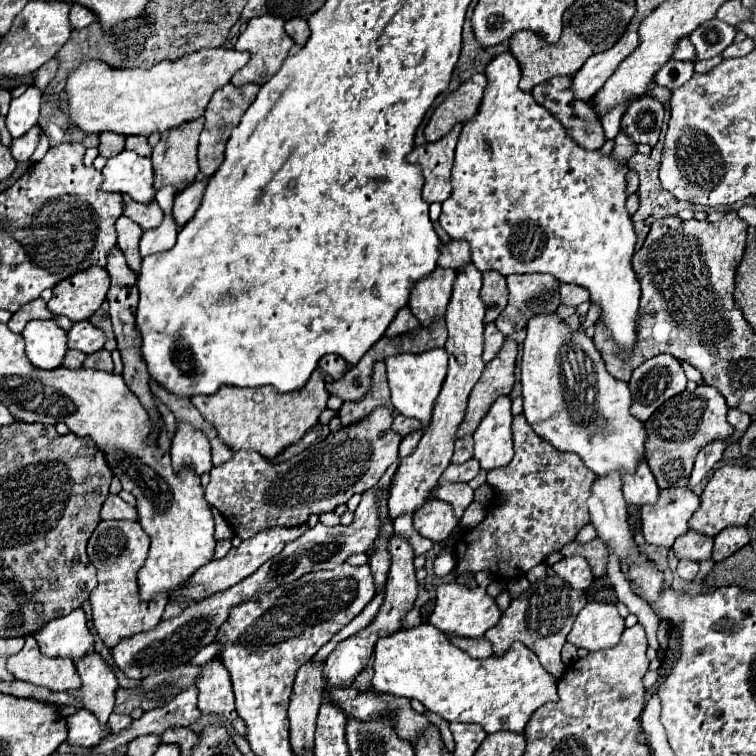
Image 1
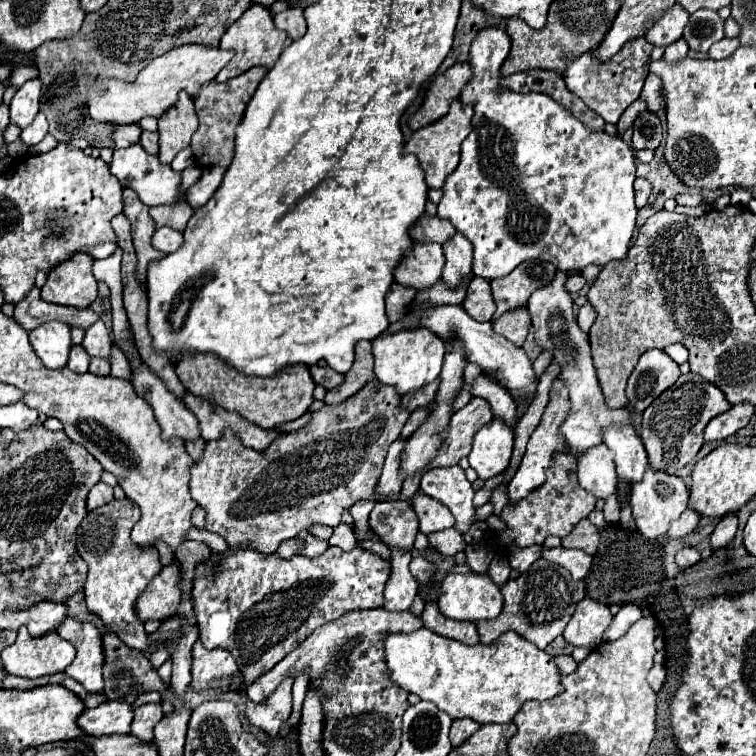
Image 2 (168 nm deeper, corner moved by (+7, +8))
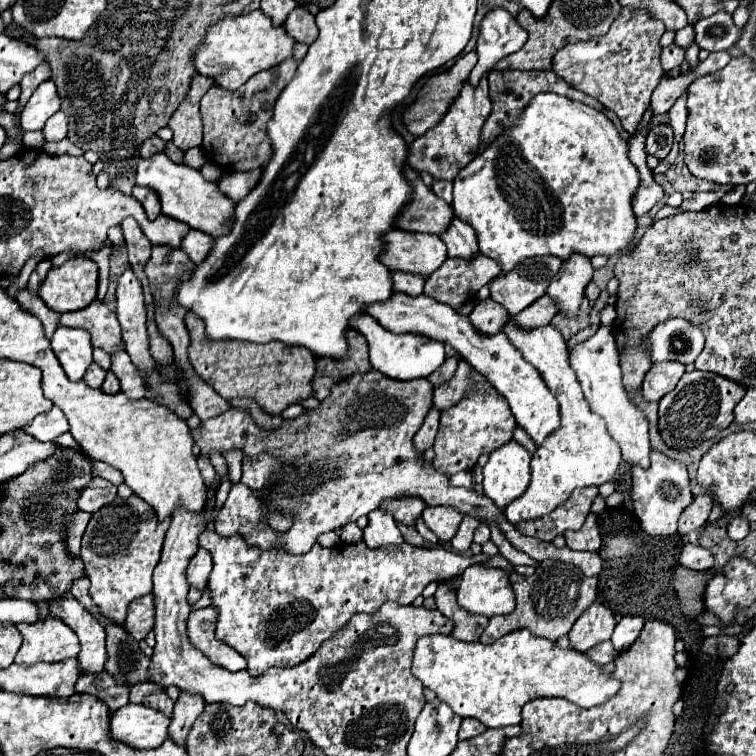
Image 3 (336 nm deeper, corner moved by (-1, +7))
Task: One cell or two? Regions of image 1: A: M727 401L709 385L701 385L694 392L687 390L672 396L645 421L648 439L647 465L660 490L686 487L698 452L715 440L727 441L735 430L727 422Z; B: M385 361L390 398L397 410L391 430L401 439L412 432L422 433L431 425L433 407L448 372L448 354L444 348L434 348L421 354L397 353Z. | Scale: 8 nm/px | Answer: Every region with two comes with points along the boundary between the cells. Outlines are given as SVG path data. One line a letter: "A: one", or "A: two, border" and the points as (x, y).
A: one
B: two, border (398, 414), (416, 419), (420, 423), (420, 430)

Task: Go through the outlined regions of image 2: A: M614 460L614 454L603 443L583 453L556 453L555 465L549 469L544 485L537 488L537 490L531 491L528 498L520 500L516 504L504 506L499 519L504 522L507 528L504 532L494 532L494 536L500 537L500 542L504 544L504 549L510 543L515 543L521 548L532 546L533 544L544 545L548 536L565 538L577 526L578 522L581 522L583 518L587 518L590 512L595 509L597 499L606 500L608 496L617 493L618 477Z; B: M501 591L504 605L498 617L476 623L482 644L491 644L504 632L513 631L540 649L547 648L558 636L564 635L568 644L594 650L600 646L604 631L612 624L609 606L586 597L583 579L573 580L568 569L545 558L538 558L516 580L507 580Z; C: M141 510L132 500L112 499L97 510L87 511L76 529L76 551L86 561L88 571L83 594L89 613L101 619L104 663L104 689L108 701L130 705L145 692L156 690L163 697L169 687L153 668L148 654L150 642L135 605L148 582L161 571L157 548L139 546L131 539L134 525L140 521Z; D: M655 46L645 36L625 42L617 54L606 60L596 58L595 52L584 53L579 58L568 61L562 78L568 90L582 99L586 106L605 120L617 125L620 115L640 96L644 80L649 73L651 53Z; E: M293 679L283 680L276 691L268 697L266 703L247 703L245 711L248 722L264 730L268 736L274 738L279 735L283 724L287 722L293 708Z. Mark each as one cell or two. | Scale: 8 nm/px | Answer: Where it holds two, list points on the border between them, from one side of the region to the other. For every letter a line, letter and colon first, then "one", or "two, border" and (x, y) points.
A: two, border (574, 454), (577, 482), (596, 499)
B: two, border (585, 597), (575, 606), (563, 629), (563, 634)
C: two, border (104, 626), (109, 628), (129, 647), (145, 652)
D: one
E: one

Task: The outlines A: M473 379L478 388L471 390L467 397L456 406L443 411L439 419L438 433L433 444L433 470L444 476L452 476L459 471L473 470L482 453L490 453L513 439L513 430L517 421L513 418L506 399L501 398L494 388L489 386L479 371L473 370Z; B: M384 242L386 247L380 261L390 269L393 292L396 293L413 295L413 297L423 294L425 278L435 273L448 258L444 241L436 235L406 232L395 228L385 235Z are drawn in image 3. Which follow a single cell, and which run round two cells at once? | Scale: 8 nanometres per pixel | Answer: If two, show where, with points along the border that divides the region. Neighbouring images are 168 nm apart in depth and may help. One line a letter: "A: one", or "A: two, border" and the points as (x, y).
A: one
B: two, border (391, 272), (393, 270), (402, 270), (406, 273), (419, 274), (424, 278)

